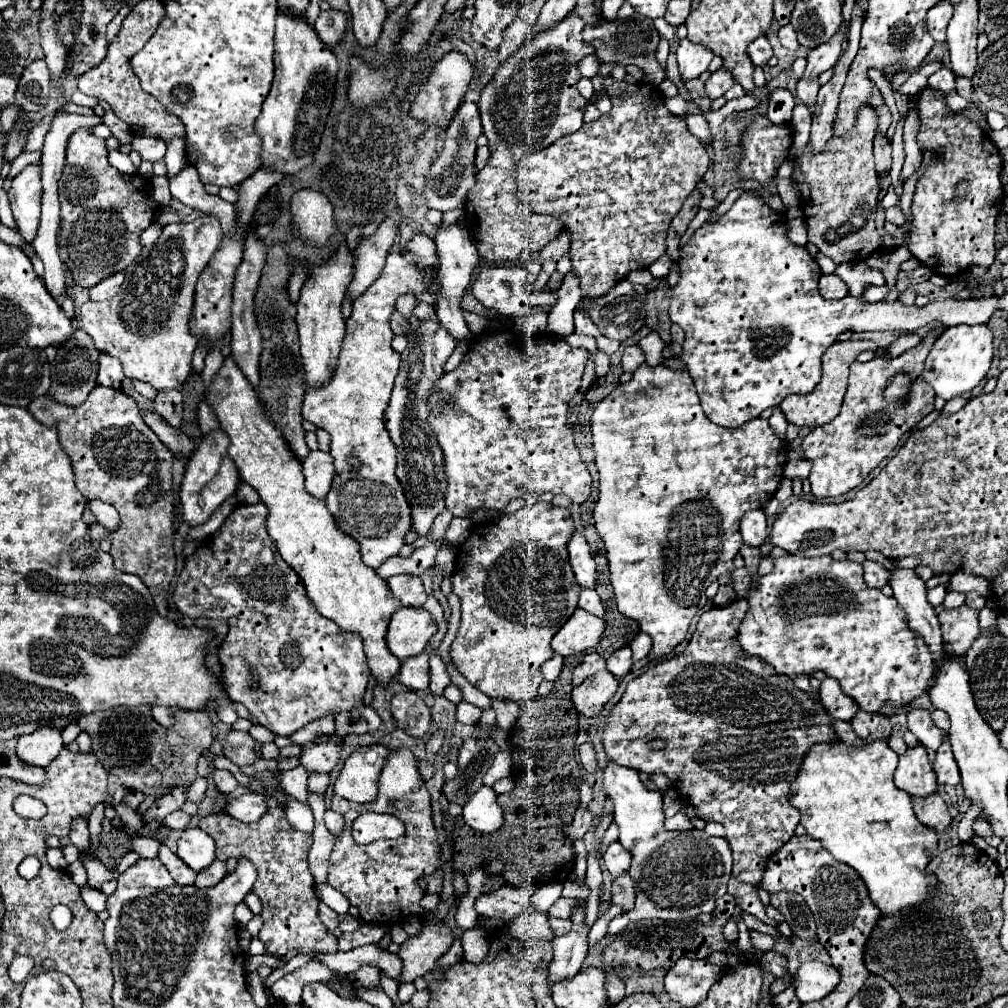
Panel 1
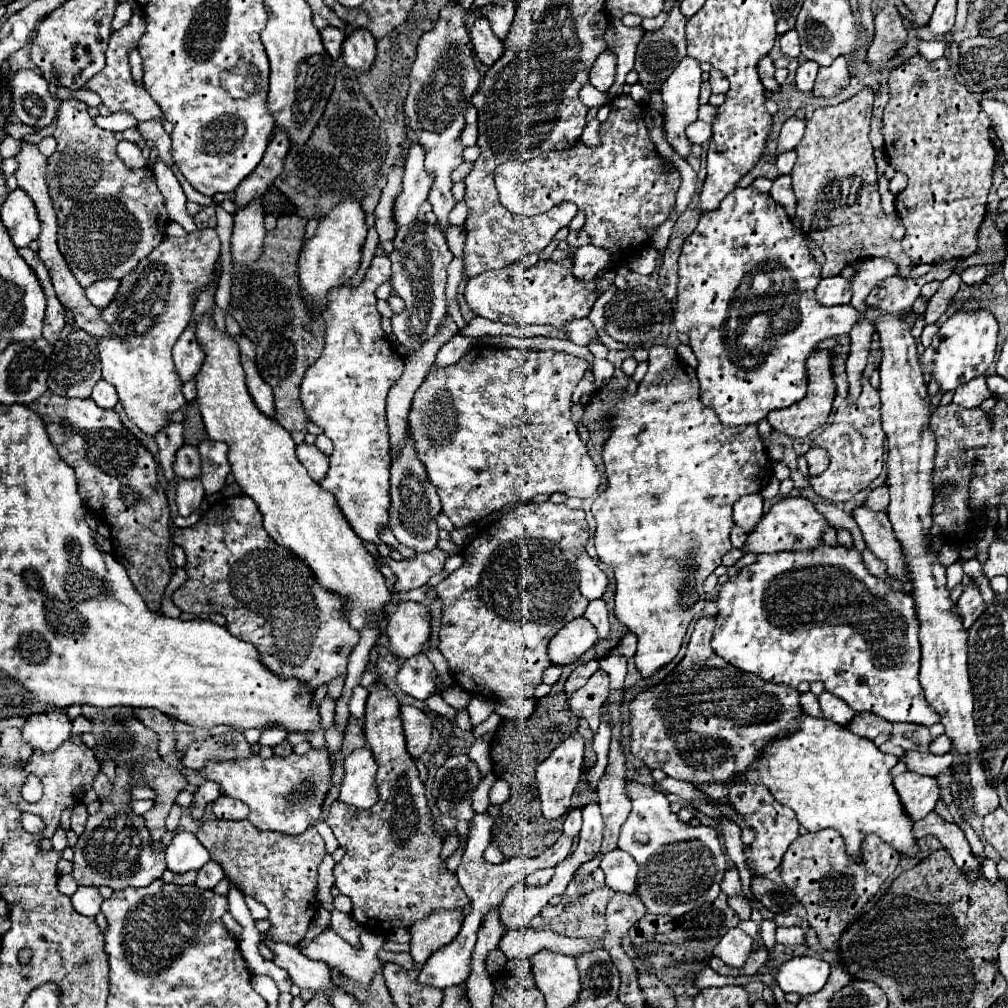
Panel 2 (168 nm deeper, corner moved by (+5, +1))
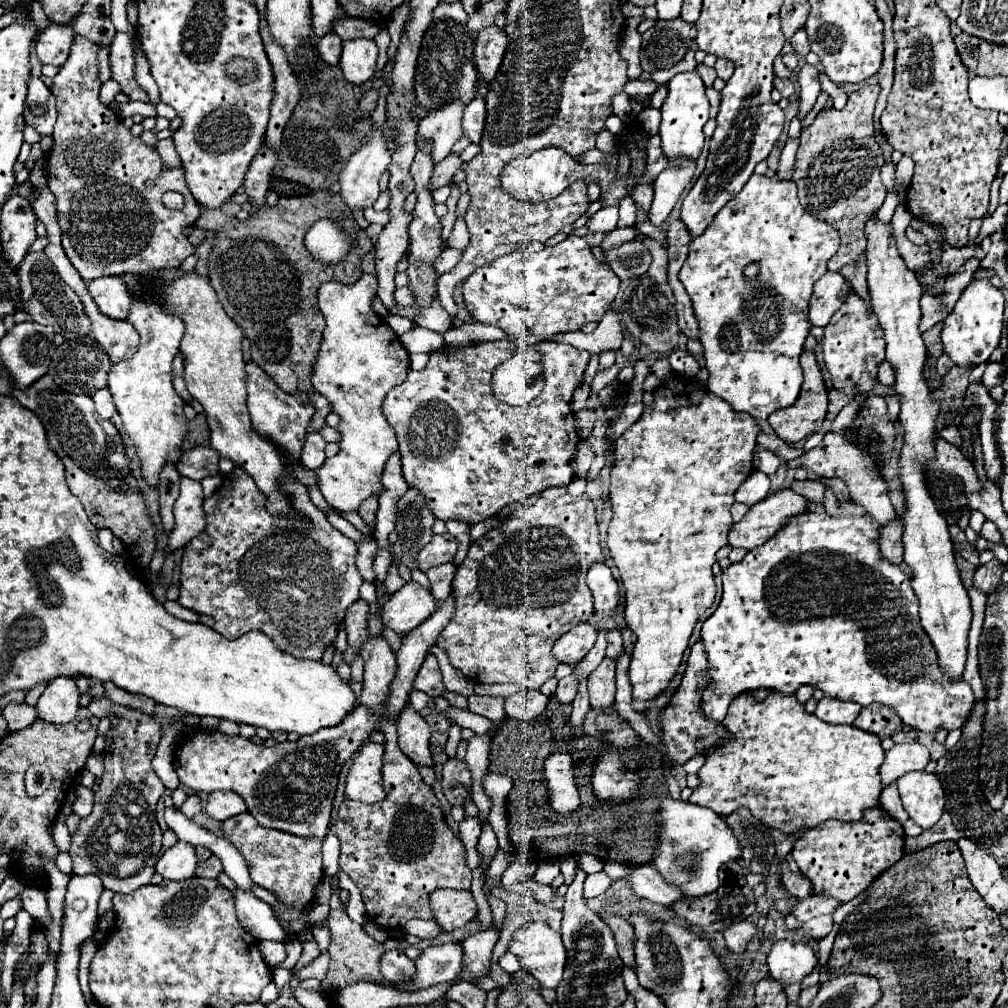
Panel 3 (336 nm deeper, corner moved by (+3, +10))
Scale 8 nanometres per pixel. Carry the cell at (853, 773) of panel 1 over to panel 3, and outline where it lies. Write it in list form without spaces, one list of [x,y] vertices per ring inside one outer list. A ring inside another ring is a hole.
[[[774,691],[762,701],[754,701],[746,693],[736,697],[730,703],[724,727],[728,737],[708,751],[706,763],[698,771],[700,785],[692,791],[690,803],[708,807],[718,815],[730,815],[738,807],[748,807],[766,827],[778,829],[786,837],[800,829],[812,829],[826,819],[860,821],[864,807],[878,805],[882,793],[878,769],[884,761],[878,735],[860,731],[854,725],[824,723],[816,715],[808,715],[796,697]]]

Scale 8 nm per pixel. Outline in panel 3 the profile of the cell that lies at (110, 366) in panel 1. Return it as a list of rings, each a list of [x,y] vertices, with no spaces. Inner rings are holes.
[[[100,389],[94,397],[94,403],[96,403],[96,411],[98,411],[98,415],[102,417],[102,419],[112,419],[112,415],[116,413],[116,409],[114,409],[114,403],[112,403],[112,397],[110,397],[110,391],[108,389]]]

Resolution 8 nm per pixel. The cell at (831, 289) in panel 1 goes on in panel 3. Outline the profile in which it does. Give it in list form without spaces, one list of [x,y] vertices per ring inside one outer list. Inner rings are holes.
[[[828,271],[822,275],[822,279],[816,281],[812,301],[810,301],[810,313],[808,319],[814,327],[824,327],[830,317],[842,307],[844,295],[848,293],[848,283],[840,273]]]

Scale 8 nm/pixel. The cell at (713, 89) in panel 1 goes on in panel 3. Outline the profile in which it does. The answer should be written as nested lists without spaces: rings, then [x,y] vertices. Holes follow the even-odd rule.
[[[718,59],[716,65],[714,65],[714,69],[716,69],[716,73],[718,73],[720,79],[728,81],[732,77],[732,73],[734,73],[734,63],[728,61],[728,59]]]

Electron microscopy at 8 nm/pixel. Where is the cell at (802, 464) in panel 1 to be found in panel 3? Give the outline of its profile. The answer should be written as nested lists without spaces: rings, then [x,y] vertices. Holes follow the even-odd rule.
[[[828,433],[822,443],[814,449],[810,449],[808,453],[804,453],[802,457],[787,462],[788,468],[798,468],[799,466],[810,469],[814,475],[822,477],[822,479],[832,479],[838,477],[846,483],[848,491],[850,491],[850,499],[862,507],[868,509],[868,513],[872,513],[872,517],[882,523],[888,525],[890,521],[894,521],[896,511],[890,503],[888,497],[888,485],[884,481],[884,477],[876,471],[876,463],[872,461],[872,457],[868,453],[864,453],[862,449],[858,449],[858,445],[854,441],[850,441],[846,435],[838,435],[838,433]]]

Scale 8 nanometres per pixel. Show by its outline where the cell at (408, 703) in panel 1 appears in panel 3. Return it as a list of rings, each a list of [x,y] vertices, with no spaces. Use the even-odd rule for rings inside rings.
[[[406,705],[406,709],[402,711],[396,729],[398,729],[398,745],[408,759],[418,767],[434,767],[428,747],[430,727],[410,705]]]

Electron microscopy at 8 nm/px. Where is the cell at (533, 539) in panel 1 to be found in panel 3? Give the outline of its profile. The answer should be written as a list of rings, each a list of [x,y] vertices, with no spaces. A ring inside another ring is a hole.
[[[562,495],[554,501],[548,501],[544,497],[538,497],[534,505],[522,505],[518,507],[500,527],[488,531],[484,537],[480,537],[478,541],[474,541],[470,545],[470,551],[466,555],[466,559],[458,565],[454,581],[452,581],[452,593],[456,597],[456,613],[452,617],[452,621],[448,623],[448,627],[440,633],[440,639],[436,641],[438,647],[442,647],[450,659],[450,665],[458,671],[462,671],[462,675],[474,683],[484,683],[484,685],[492,685],[492,683],[520,683],[528,689],[540,689],[542,683],[550,677],[554,677],[554,671],[558,667],[558,661],[552,655],[552,645],[556,643],[558,637],[562,637],[564,633],[568,633],[574,625],[590,621],[592,617],[592,593],[586,585],[586,573],[592,565],[596,563],[604,563],[606,555],[602,551],[600,545],[600,535],[598,535],[598,521],[596,521],[596,507],[592,503],[592,499],[588,495],[580,495],[580,497],[572,497],[572,495]]]

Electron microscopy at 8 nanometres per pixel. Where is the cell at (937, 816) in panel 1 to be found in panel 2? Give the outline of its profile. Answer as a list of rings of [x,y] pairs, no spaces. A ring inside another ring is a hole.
[[[930,812],[930,816],[924,816],[922,820],[914,822],[912,830],[914,830],[916,838],[924,838],[928,834],[936,836],[940,840],[940,844],[952,854],[956,866],[966,870],[972,880],[974,880],[974,876],[978,876],[978,872],[982,872],[980,862],[976,862],[972,858],[972,850],[970,850],[970,844],[966,840],[964,832],[954,822],[946,822],[936,812]]]

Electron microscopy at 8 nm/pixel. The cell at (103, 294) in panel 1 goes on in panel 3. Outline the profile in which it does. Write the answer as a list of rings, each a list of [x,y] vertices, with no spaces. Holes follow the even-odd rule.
[[[100,277],[88,283],[88,291],[98,305],[100,313],[110,319],[126,321],[132,305],[132,297],[122,277]]]

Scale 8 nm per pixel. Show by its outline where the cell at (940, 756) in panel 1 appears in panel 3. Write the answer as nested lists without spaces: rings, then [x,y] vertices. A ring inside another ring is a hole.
[[[920,743],[894,745],[890,751],[886,751],[886,759],[880,767],[884,787],[892,785],[910,771],[922,771],[928,761],[930,761],[930,753]]]

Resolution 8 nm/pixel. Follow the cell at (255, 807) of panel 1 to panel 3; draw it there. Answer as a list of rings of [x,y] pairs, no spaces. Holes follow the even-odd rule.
[[[216,791],[216,793],[208,795],[204,811],[216,821],[226,821],[226,819],[230,819],[234,815],[244,813],[246,811],[246,803],[236,793]]]

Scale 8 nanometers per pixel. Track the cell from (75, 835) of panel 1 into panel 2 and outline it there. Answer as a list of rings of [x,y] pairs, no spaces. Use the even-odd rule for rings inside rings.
[[[78,804],[78,808],[74,808],[72,812],[72,830],[76,834],[82,834],[86,828],[86,820],[88,820],[88,810],[84,804]]]

